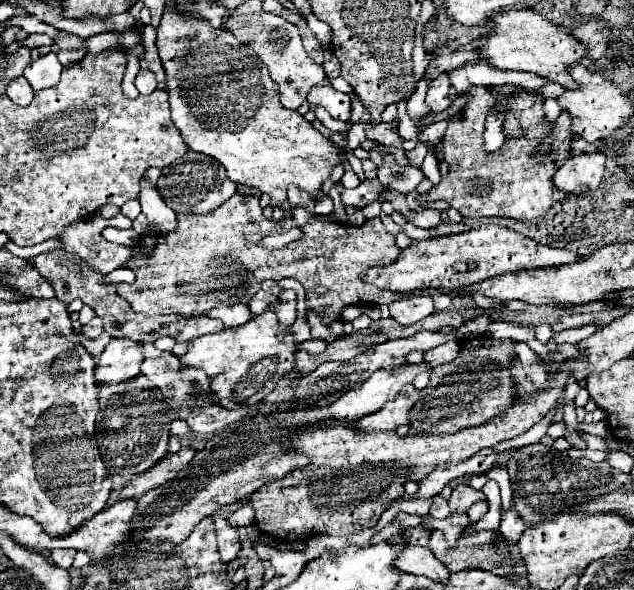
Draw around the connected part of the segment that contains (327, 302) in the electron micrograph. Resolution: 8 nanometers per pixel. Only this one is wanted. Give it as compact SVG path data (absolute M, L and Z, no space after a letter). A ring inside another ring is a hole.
M233 194L231 200L211 213L201 216L179 214L177 220L177 232L159 236L151 258L139 254L125 264L137 278L133 284L119 284L117 294L121 294L135 312L201 316L219 302L245 304L259 290L263 280L279 280L287 276L297 278L303 284L307 292L307 310L315 310L323 318L323 324L337 320L337 312L349 304L393 304L409 296L433 296L445 292L441 288L391 292L361 280L361 272L371 266L389 266L401 252L393 234L385 230L379 218L365 220L363 226L309 220L303 228L303 238L279 250L261 250L257 242L265 234L277 234L277 226L293 224L273 224L271 218L263 214L257 196Z

